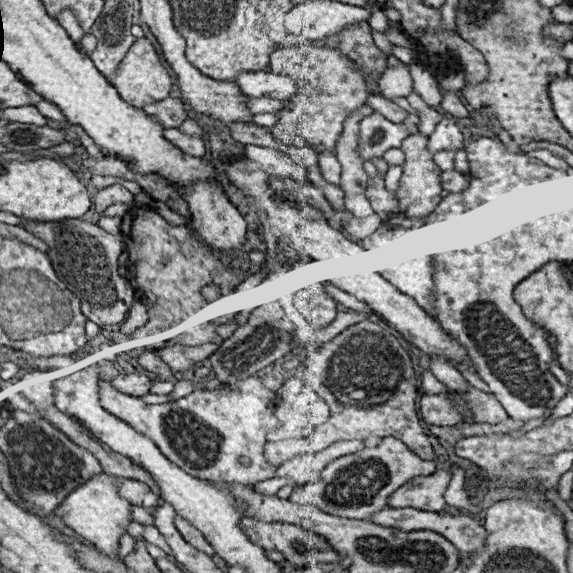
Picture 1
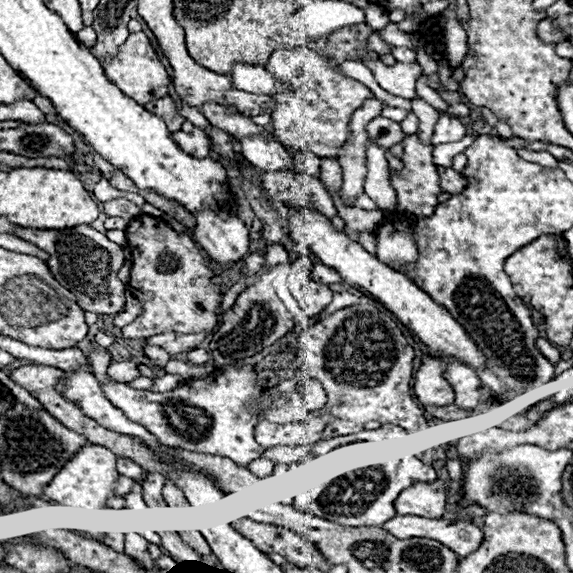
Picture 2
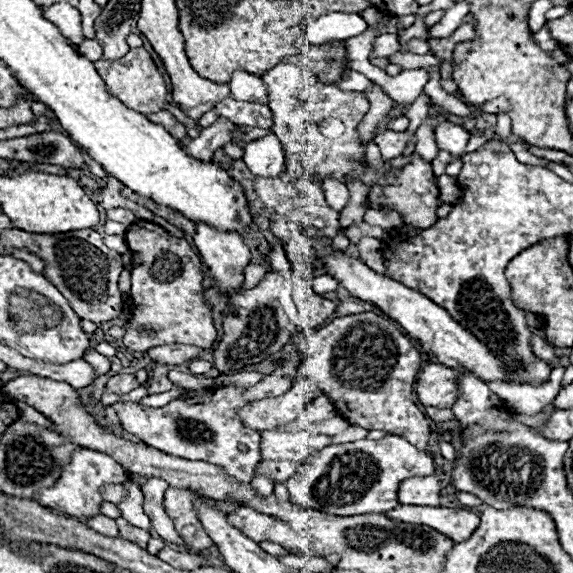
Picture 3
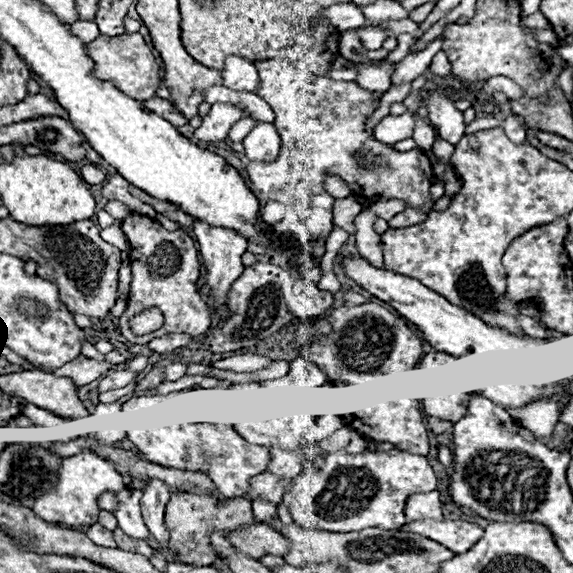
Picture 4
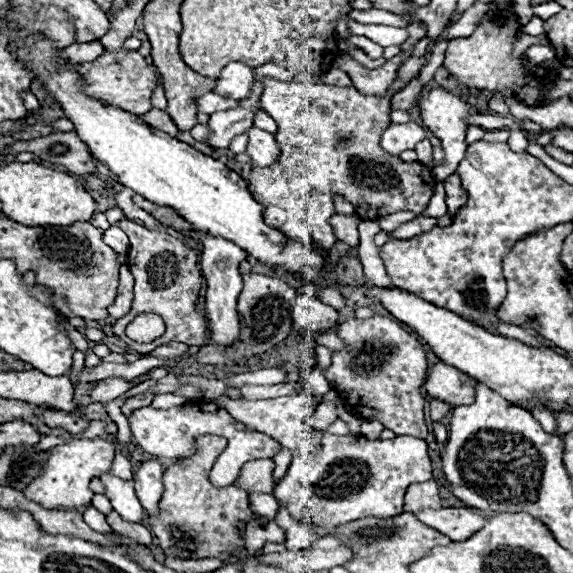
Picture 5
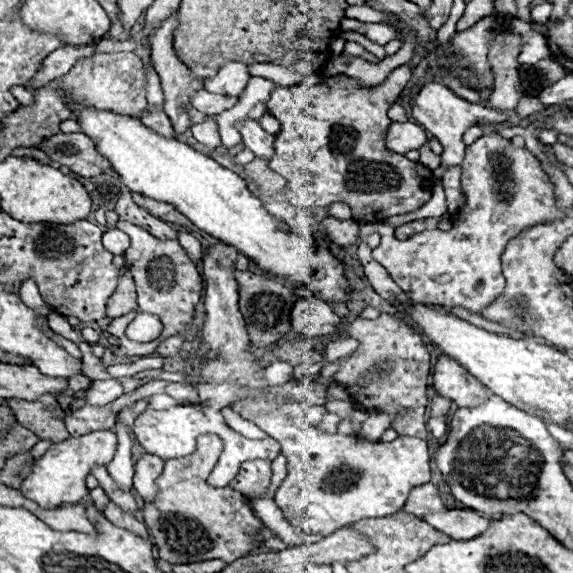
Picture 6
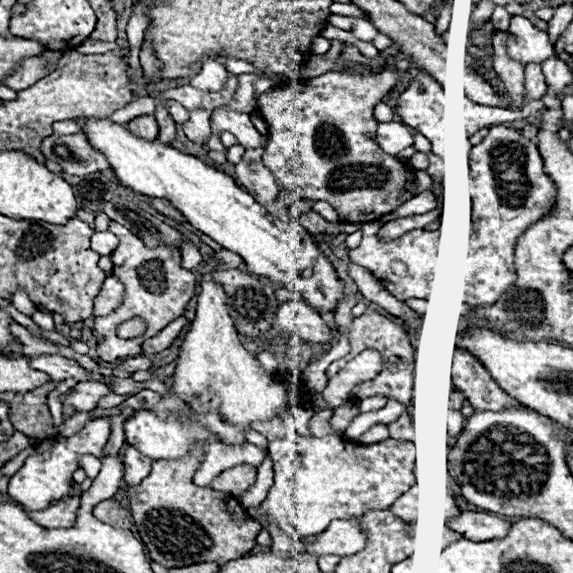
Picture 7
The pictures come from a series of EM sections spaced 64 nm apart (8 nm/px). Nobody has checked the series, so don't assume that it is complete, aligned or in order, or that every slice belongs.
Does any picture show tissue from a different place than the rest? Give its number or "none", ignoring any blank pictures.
none

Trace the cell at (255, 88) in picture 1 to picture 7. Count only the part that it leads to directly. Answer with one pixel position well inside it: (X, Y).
(212, 77)

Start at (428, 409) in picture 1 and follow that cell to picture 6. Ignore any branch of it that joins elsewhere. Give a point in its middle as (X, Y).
(451, 379)

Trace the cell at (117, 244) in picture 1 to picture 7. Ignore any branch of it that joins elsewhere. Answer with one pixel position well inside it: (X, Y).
(52, 263)

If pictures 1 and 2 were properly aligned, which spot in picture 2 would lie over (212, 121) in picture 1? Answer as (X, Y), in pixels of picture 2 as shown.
(214, 121)

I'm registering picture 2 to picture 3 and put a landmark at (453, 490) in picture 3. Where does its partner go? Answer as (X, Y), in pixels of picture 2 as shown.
(456, 502)

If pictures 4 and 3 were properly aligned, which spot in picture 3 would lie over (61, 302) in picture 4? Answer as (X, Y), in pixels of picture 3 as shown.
(61, 304)

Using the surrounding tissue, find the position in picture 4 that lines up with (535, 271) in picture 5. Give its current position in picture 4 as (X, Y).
(533, 258)

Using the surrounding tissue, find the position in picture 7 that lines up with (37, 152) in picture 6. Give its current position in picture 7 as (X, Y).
(24, 151)

